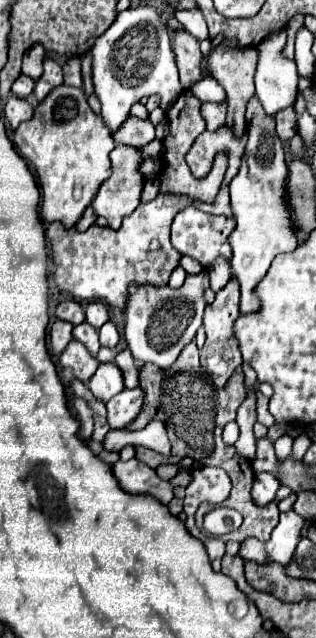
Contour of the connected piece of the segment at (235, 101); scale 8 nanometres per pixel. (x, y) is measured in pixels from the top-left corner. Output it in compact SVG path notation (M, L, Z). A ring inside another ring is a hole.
M254 46L248 48L240 48L240 50L228 50L228 48L216 48L212 50L208 64L210 64L210 72L214 74L214 78L218 80L218 84L226 90L228 94L228 114L226 114L226 126L234 132L236 138L244 136L246 132L246 120L244 120L244 112L246 112L246 102L250 100L250 96L254 94L254 70L256 70L256 60L258 60L258 52Z

